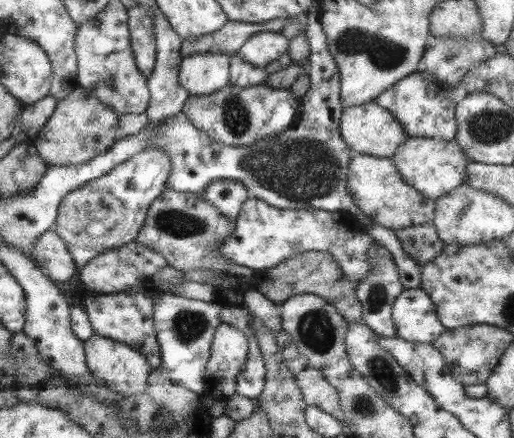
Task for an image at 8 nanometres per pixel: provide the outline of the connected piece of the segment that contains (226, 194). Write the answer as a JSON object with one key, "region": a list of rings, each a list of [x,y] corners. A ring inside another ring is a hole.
{"region":[[[229,179],[211,181],[202,192],[203,198],[231,221],[237,221],[244,202],[249,198],[242,182]]]}

